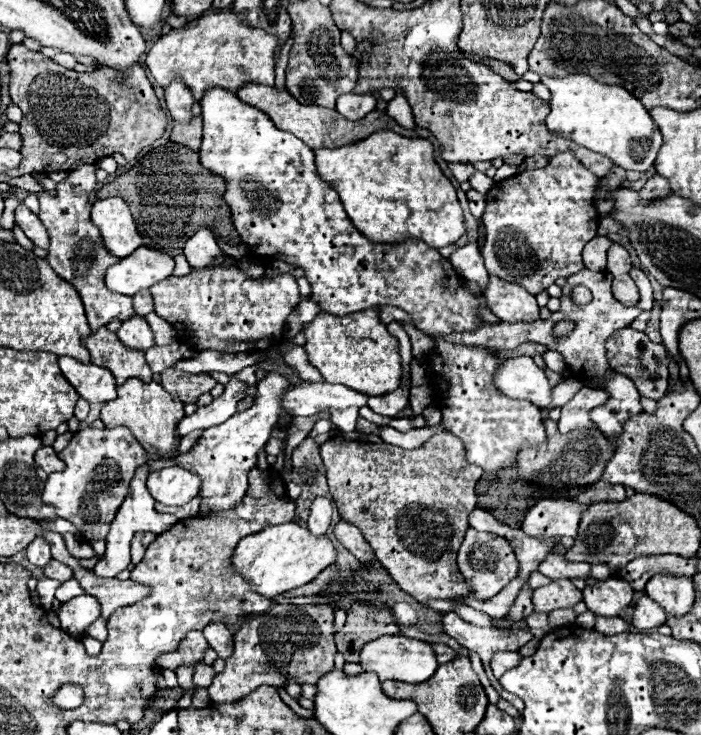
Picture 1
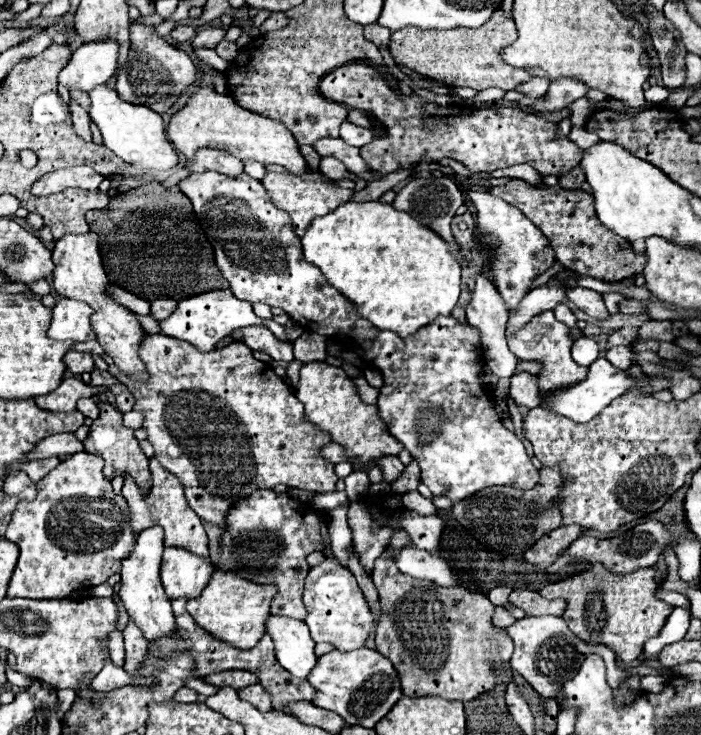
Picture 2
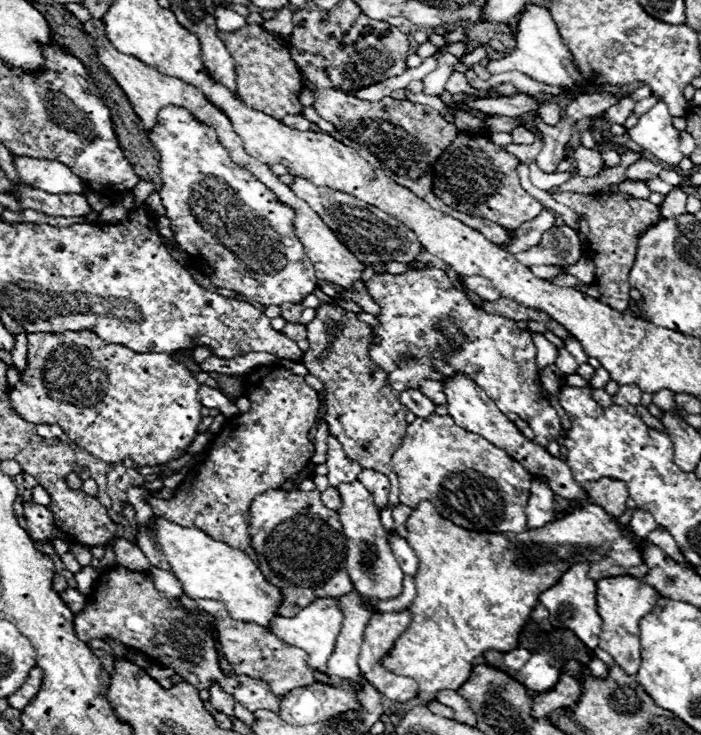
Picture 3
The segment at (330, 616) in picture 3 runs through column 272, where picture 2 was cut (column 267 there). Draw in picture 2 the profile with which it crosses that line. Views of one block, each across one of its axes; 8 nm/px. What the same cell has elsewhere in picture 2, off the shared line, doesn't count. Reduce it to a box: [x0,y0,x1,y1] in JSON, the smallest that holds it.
[266,616,318,678]

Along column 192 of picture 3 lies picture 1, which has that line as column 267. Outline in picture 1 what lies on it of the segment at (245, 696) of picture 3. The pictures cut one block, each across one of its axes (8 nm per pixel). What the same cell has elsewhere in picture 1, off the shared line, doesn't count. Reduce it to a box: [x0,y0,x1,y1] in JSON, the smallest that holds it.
[208,604,336,704]

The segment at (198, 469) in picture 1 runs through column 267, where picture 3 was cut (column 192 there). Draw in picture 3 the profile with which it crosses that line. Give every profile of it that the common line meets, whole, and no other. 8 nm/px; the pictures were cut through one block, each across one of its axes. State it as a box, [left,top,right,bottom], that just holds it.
[8,330,202,468]

